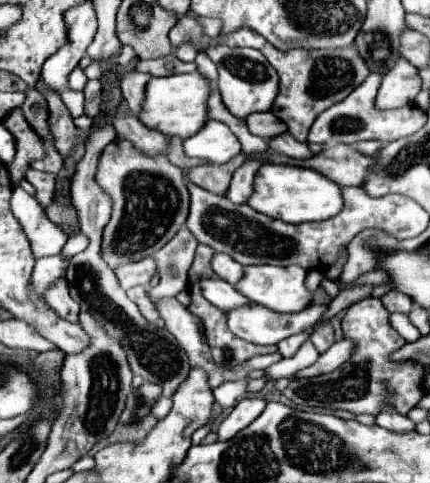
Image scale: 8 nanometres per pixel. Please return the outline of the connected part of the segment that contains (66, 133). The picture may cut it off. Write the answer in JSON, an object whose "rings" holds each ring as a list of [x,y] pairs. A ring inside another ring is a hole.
{"rings":[[[38,79],[36,89],[48,101],[48,109],[50,109],[50,131],[52,131],[52,135],[56,139],[56,149],[66,157],[76,141],[86,141],[88,131],[76,131],[76,127],[72,127],[70,111],[66,109],[66,105],[60,99],[60,93],[58,91],[52,91],[50,87],[46,87],[46,83],[42,79]]]}

